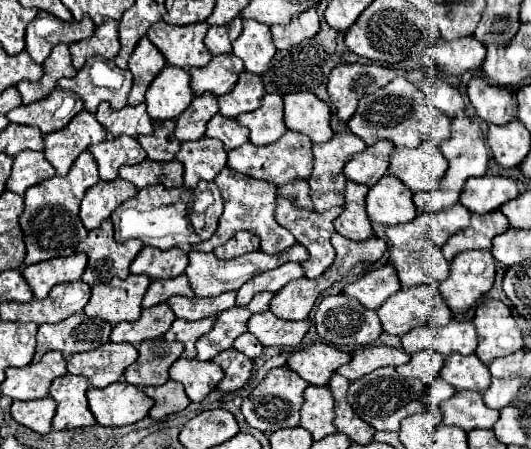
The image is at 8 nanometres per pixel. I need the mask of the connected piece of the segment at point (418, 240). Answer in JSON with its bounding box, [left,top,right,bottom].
[386,203,470,287]

